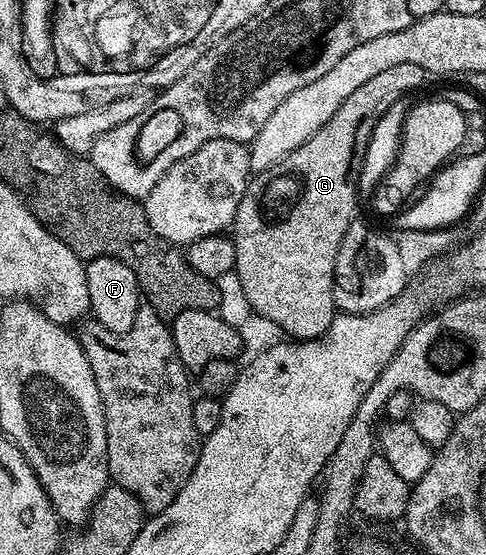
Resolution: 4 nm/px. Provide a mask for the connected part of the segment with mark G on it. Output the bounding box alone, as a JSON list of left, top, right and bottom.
[233,62,429,342]

